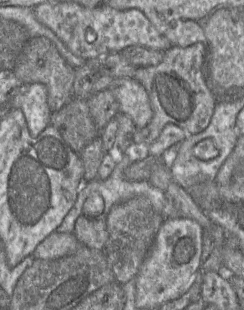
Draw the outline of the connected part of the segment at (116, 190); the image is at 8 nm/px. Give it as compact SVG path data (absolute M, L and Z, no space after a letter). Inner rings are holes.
M125 154L120 163L116 164L107 179L96 178L80 183L77 199L56 229L61 233L73 233L77 218L82 215L82 208L87 197L92 193L99 193L104 200L104 210L99 216L107 218L108 213L115 204L122 203L134 197L145 197L153 208L161 214L166 202L165 192L152 185L149 180L129 181L124 176L125 169L133 163Z

